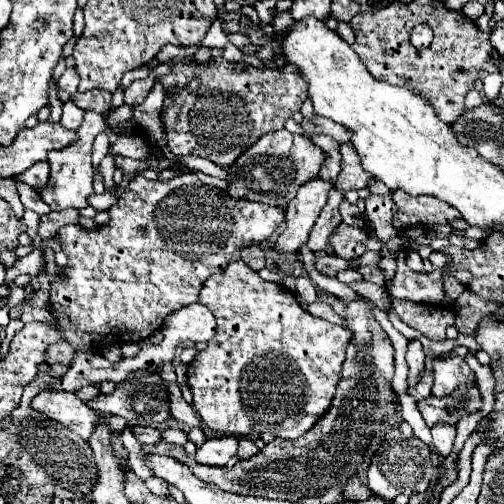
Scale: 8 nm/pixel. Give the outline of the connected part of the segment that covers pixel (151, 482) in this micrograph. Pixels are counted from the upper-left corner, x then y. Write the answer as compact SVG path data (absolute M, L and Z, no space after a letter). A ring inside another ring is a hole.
M157 476L145 480L145 486L147 486L155 496L165 496L165 494L169 492L169 490L167 490L167 482L161 480L161 478L157 478Z

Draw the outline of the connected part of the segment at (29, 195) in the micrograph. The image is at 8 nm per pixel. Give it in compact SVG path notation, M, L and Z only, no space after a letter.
M17 182L17 190L19 190L19 196L23 198L23 206L25 206L25 208L37 212L39 216L51 212L49 206L37 196L37 192L35 192L31 186L27 186L27 184L19 184L19 182Z

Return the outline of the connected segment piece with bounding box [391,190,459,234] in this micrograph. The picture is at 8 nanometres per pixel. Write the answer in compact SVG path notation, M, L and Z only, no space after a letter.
M395 190L391 194L391 200L397 206L395 228L399 234L419 224L437 224L459 218L459 212L455 212L455 208L433 196L407 196L405 192Z

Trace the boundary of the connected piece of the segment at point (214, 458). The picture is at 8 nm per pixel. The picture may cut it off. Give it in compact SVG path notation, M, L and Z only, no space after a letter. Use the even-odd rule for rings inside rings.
M223 436L223 438L207 440L197 450L195 460L199 460L199 464L207 464L207 466L225 466L229 462L229 458L233 458L237 454L237 444L239 444L237 436Z

